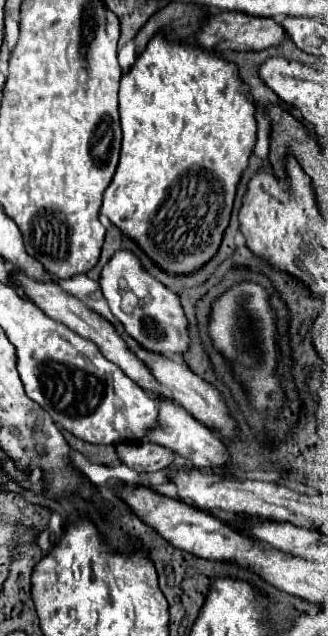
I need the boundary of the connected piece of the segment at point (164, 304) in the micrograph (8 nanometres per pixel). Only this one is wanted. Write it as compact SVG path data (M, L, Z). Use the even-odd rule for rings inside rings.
M118 251L102 269L100 277L102 293L108 301L110 311L116 319L122 321L126 333L144 349L150 349L160 355L182 359L182 355L190 349L190 337L188 337L188 319L184 315L184 309L180 305L178 295L174 295L170 289L166 289L162 283L158 283L152 275L148 275L138 257L130 251ZM126 293L132 293L136 297L136 303L132 309L126 309L122 305Z

